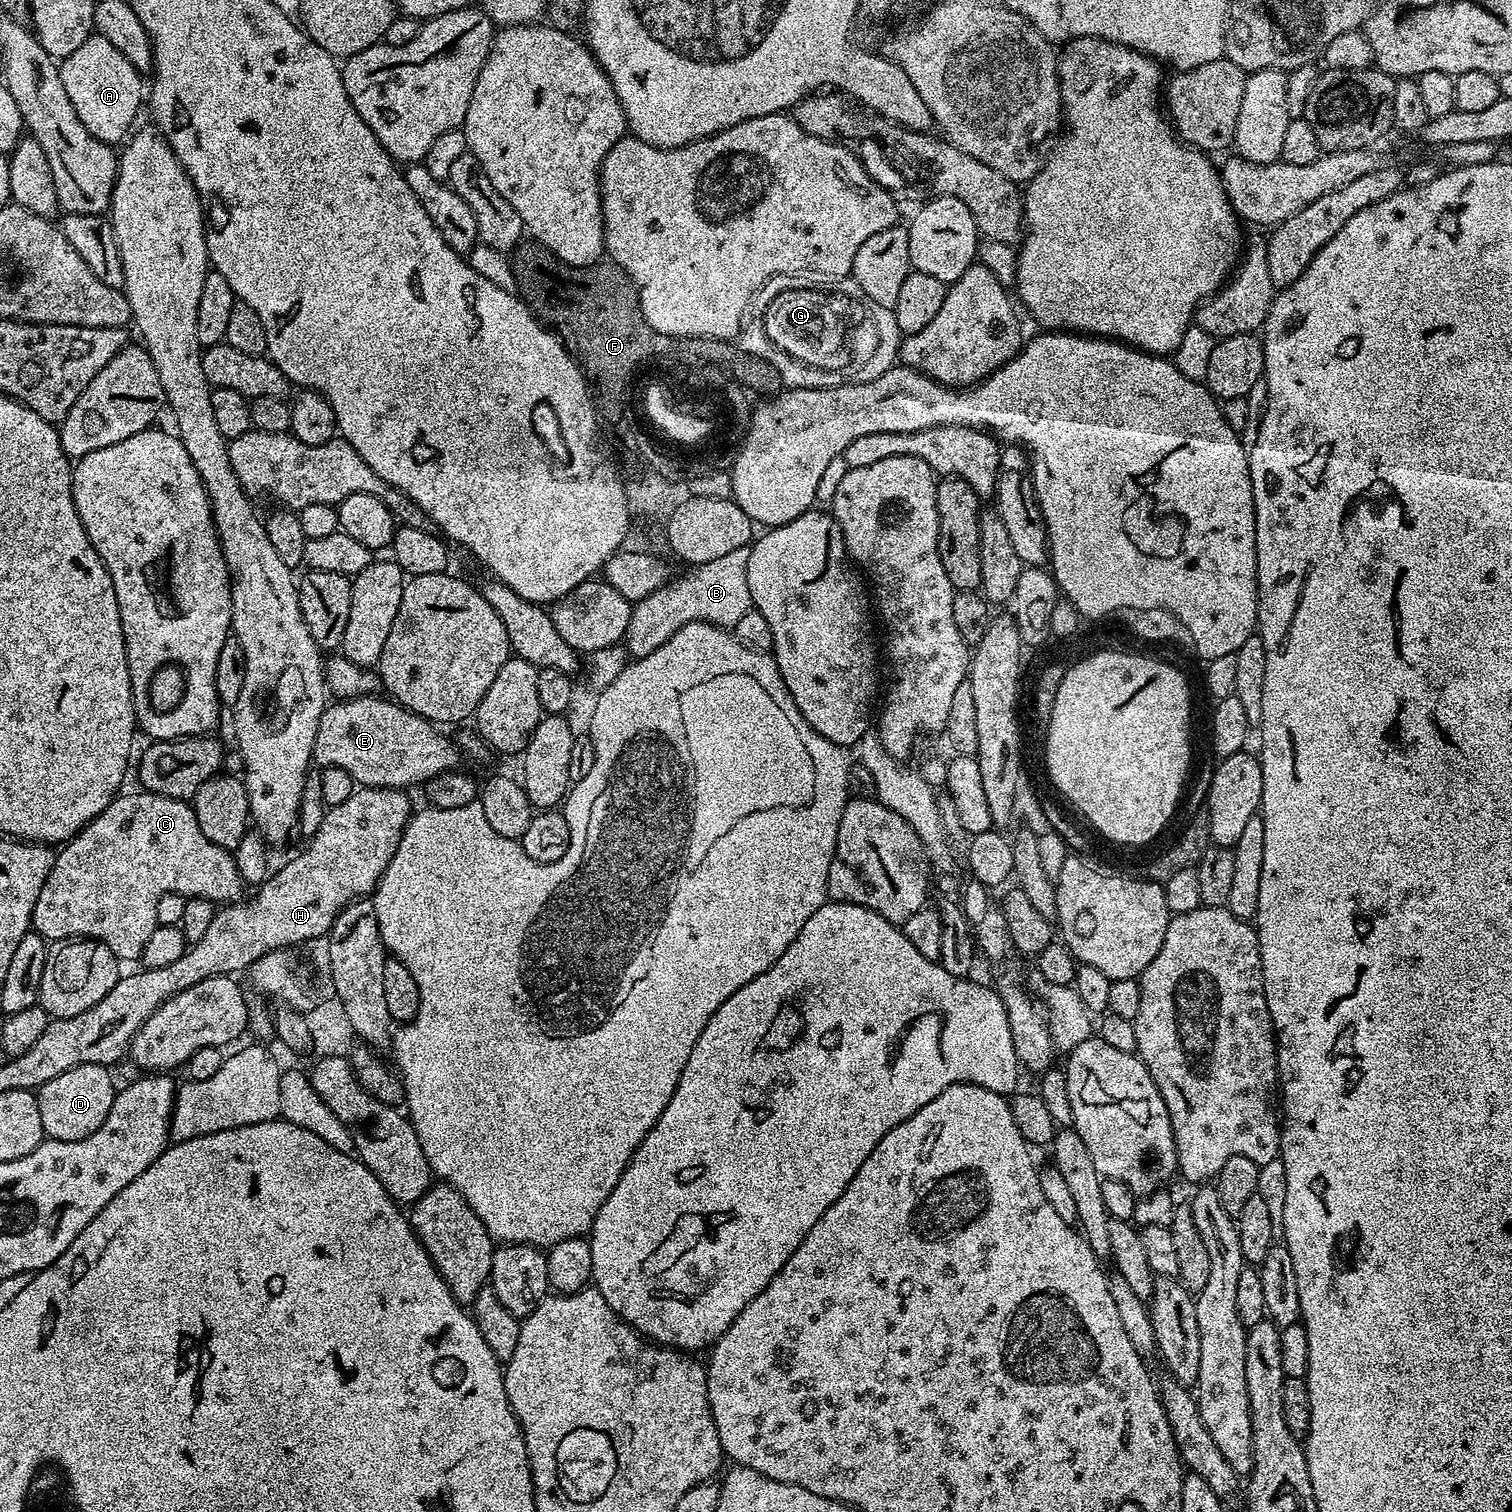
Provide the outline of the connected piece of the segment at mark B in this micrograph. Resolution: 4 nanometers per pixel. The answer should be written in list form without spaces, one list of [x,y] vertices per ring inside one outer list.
[[[750,546],[738,547],[725,557],[689,569],[678,580],[669,581],[654,594],[637,601],[633,605],[624,639],[627,653],[635,659],[646,657],[668,641],[682,626],[692,621],[706,621],[720,627],[734,628],[738,619],[752,607],[746,581],[749,558]]]

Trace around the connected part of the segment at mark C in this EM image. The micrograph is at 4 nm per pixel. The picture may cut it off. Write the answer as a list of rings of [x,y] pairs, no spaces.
[[[137,791],[117,795],[102,814],[56,852],[56,860],[32,911],[31,931],[44,937],[45,941],[100,940],[110,946],[117,960],[136,962],[156,929],[156,903],[162,894],[177,892],[185,898],[201,896],[220,906],[241,899],[242,881],[235,855],[229,849],[214,846],[214,842],[202,834],[202,826],[198,826],[191,803],[161,793]]]

